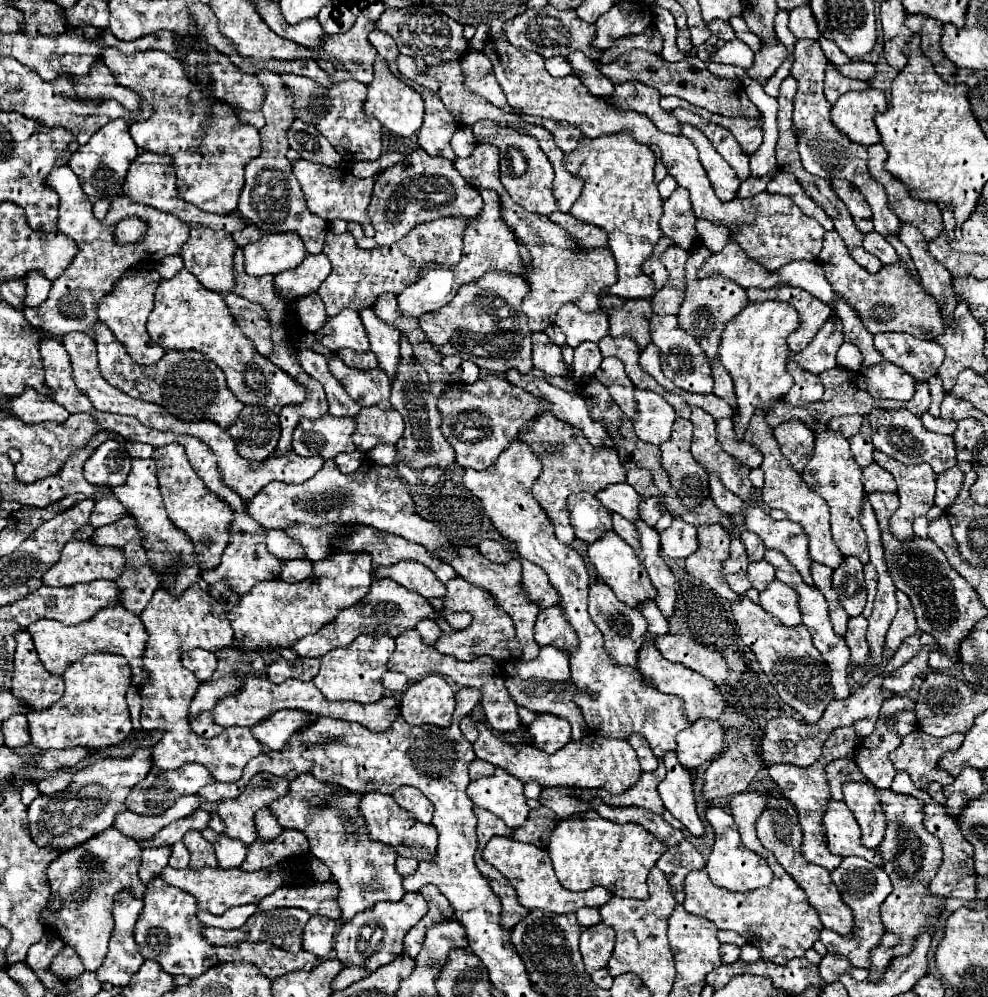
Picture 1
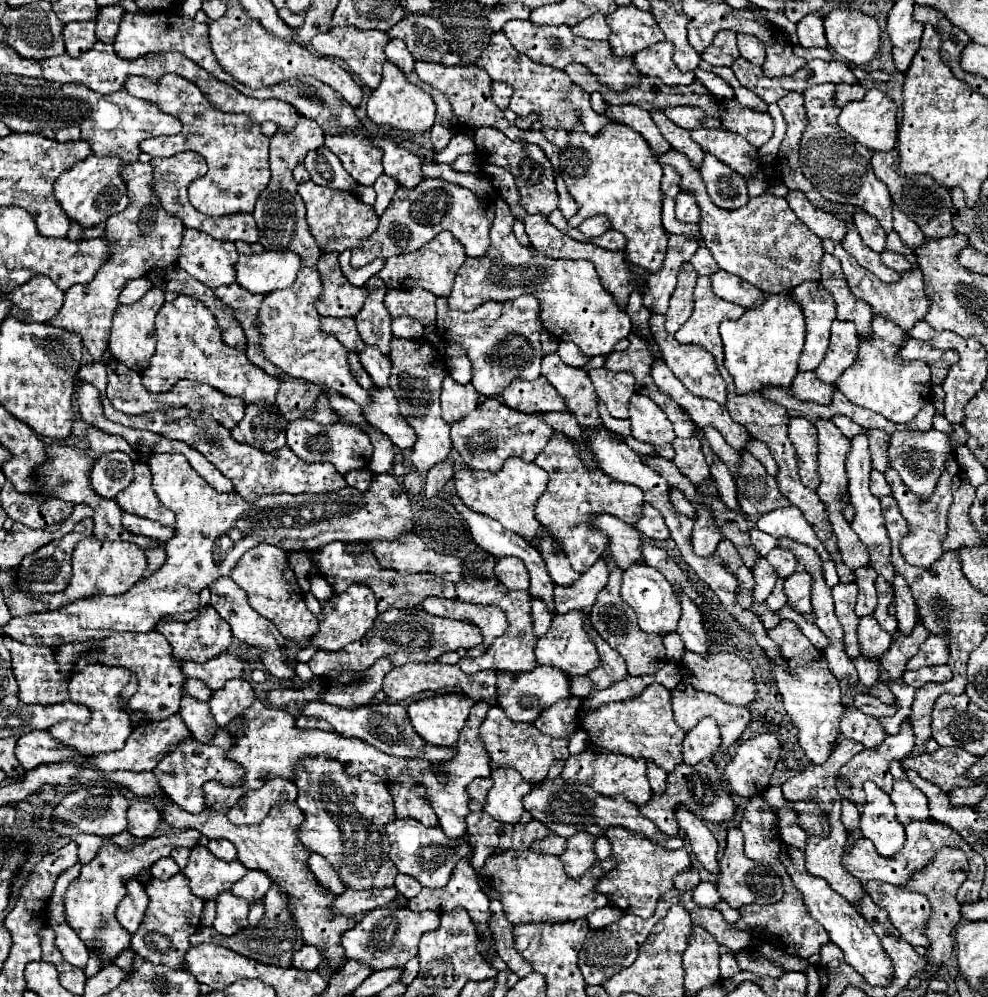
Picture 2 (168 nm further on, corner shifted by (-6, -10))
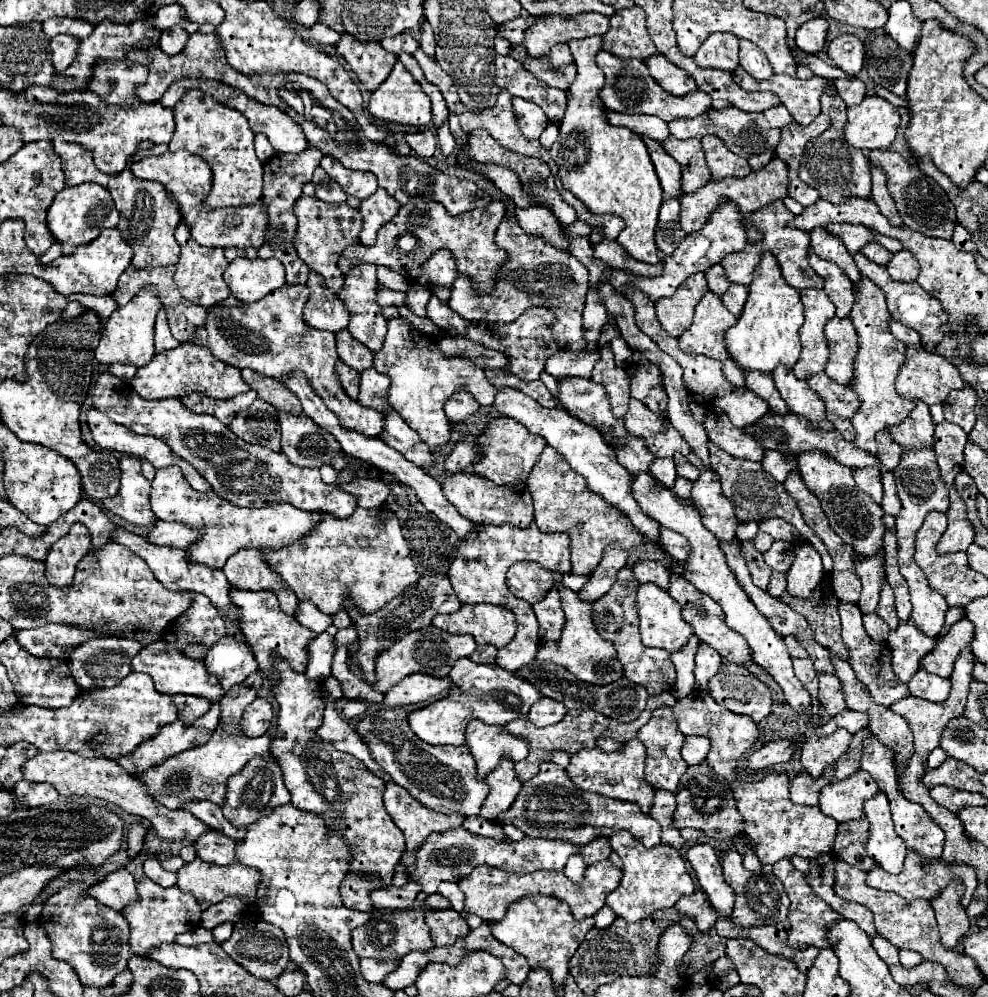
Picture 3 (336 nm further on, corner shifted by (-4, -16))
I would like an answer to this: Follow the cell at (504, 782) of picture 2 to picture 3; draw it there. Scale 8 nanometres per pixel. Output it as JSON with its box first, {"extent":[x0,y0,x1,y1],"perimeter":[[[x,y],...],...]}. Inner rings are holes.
{"extent":[481,760,521,820],"perimeter":[[[501,760],[499,768],[495,768],[495,772],[491,772],[485,778],[485,782],[491,792],[485,800],[485,804],[481,806],[481,816],[487,820],[497,820],[503,812],[507,812],[511,808],[513,800],[517,798],[517,794],[521,790],[521,782],[515,776],[513,762]]]}

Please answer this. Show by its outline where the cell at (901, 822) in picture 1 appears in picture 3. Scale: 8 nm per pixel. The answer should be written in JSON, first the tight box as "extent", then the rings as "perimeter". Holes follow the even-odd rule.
{"extent":[929,880,971,948],"perimeter":[[[951,880],[939,896],[929,900],[935,910],[941,944],[945,948],[955,948],[959,938],[963,938],[971,928],[965,908],[961,906],[963,892],[965,892],[965,884],[961,880]]]}

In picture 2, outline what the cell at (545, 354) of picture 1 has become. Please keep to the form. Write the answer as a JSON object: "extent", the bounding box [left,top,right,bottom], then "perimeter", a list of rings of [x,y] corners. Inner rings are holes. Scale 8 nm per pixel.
{"extent":[541,354,605,428],"perimeter":[[[557,354],[543,358],[541,374],[555,386],[561,398],[567,402],[567,410],[575,414],[585,428],[605,428],[597,408],[597,394],[589,374],[583,368],[573,368],[563,364]]]}

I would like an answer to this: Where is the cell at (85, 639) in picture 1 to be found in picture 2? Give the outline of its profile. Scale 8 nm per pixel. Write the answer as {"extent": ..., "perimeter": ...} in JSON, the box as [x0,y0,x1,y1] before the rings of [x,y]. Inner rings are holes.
{"extent":[55,630,187,720],"perimeter":[[[157,630],[145,632],[145,634],[115,634],[113,638],[95,640],[95,642],[75,642],[75,644],[63,644],[55,648],[57,664],[61,666],[61,672],[71,678],[75,672],[83,670],[87,664],[107,664],[107,666],[125,666],[131,672],[139,676],[139,690],[129,700],[131,710],[143,710],[151,720],[163,720],[171,714],[179,712],[179,700],[181,700],[181,688],[187,676],[181,670],[183,662],[175,662],[171,658],[171,646],[167,646],[167,640]]]}

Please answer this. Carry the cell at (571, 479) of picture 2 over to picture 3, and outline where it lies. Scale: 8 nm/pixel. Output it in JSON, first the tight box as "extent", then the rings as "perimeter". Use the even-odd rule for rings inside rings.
{"extent":[527,446,643,576],"perimeter":[[[547,446],[527,476],[527,488],[533,496],[535,524],[541,532],[563,532],[571,538],[571,572],[577,576],[589,576],[597,568],[605,548],[617,546],[631,550],[643,542],[641,532],[633,528],[631,520],[613,504],[607,504],[601,496],[585,486],[585,480],[577,476],[563,456]]]}

